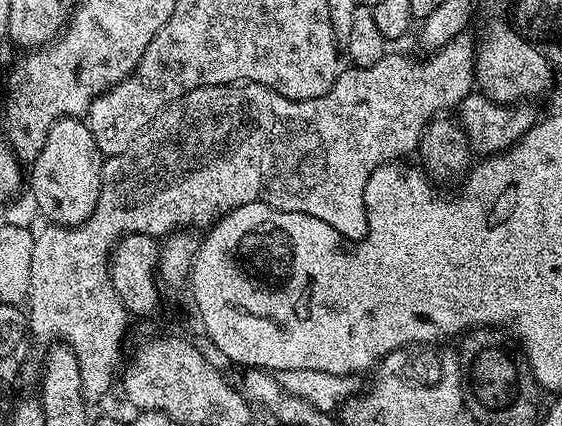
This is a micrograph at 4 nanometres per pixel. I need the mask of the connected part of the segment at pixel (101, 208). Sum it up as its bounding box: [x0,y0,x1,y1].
[27,31,477,401]

